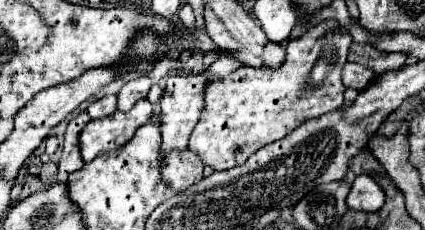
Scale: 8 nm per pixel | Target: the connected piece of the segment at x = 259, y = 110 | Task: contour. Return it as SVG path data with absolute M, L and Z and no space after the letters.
M334 18L308 26L300 38L292 38L286 48L286 62L278 70L254 70L244 66L234 74L214 78L206 86L204 108L200 120L190 136L190 150L194 150L204 164L214 170L228 170L246 162L262 146L276 142L310 118L338 110L344 104L342 68L346 64L348 48L326 48L326 76L322 82L312 80L312 70L324 54L324 48L310 48L322 36L348 34Z

